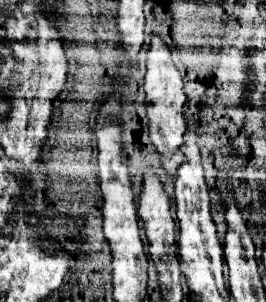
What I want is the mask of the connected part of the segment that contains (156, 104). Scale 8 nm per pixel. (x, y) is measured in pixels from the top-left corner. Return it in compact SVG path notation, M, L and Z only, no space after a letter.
M152 36L152 44L148 50L146 62L146 112L148 112L148 128L150 128L150 144L162 156L162 168L168 178L178 176L178 164L182 164L182 136L186 134L186 118L182 116L182 108L186 104L186 94L182 90L184 82L178 68L172 62L172 52L162 44L160 36Z

